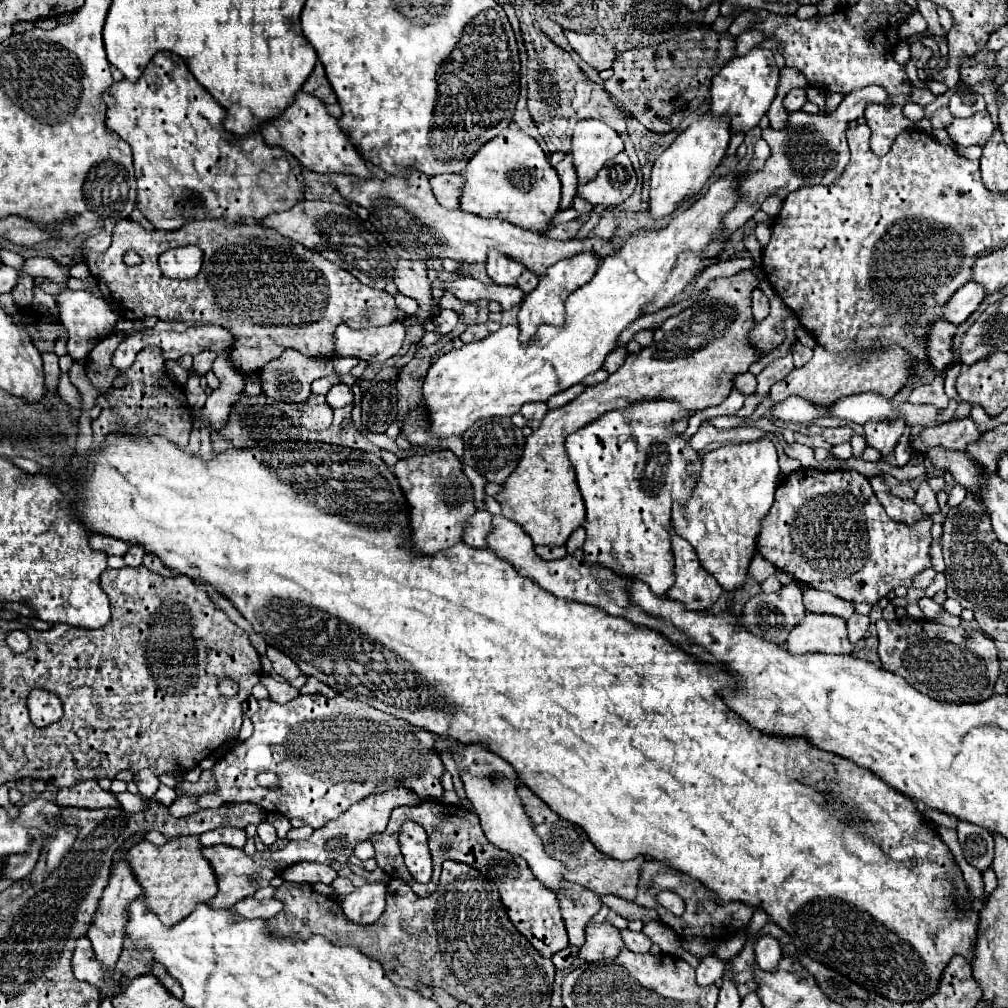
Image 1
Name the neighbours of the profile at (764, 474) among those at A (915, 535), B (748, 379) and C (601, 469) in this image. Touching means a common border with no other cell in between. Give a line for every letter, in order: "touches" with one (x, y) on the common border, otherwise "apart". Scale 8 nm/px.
A: touches (764, 516)
B: apart
C: touches (671, 513)

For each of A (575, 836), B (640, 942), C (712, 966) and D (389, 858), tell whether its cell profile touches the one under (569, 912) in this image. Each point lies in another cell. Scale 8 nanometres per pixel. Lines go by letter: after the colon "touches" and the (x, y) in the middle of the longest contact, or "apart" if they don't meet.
A: touches (584, 887)
B: apart
C: apart
D: touches (563, 919)

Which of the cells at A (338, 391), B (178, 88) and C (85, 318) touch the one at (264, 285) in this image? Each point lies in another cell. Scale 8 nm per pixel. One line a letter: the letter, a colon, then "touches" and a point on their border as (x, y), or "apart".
A: apart
B: touches (205, 219)
C: touches (111, 307)

